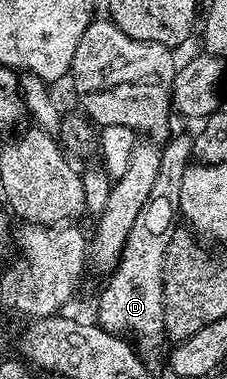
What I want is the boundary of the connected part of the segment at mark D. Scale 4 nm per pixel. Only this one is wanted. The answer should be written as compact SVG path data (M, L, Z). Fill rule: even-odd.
M171 136L161 146L161 151L160 171L152 182L152 195L148 195L148 203L140 207L140 215L136 215L136 223L132 223L118 265L105 278L106 286L98 297L96 317L97 324L110 333L129 335L135 342L138 340L150 349L164 341L162 264L175 228L174 213L176 217L176 198L180 195L180 183L184 183L184 171L192 157L191 138Z

